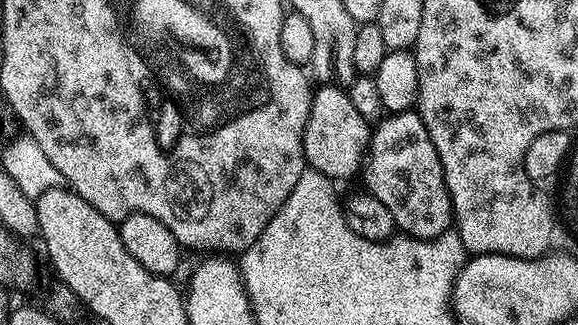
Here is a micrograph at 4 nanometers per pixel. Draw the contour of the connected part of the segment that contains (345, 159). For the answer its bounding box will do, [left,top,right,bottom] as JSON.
[302,85,371,181]

